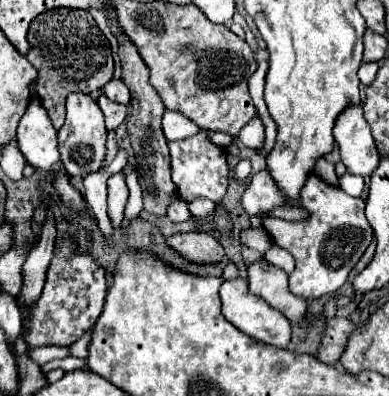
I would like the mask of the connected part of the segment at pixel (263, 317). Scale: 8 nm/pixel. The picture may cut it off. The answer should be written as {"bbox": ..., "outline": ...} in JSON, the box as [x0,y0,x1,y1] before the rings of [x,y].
{"bbox":[219,278,291,348],"outline":[[[233,278],[233,280],[225,280],[221,284],[219,290],[221,296],[221,304],[223,304],[223,316],[241,332],[245,332],[247,336],[259,340],[259,342],[267,342],[273,346],[281,346],[287,348],[291,342],[291,324],[289,320],[277,312],[275,308],[271,308],[269,304],[265,304],[265,300],[249,294],[247,290],[247,280],[245,278]]]}

